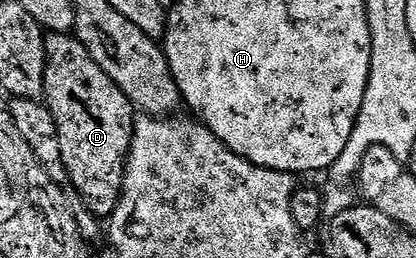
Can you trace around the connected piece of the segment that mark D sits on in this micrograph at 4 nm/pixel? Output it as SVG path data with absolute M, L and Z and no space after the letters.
M50 32L45 38L45 94L44 103L49 105L51 114L55 118L55 126L59 134L59 150L61 151L61 161L69 175L69 184L71 188L77 191L76 195L85 201L85 205L89 207L89 211L97 215L98 218L108 218L113 215L115 206L121 197L121 177L125 173L125 158L129 155L129 146L133 141L133 122L135 119L135 109L129 100L123 94L123 90L119 90L119 86L115 86L115 82L111 82L111 78L107 78L107 74L103 74L103 70L95 62L95 58L91 58L91 54L87 54L87 50L76 36L63 32Z

